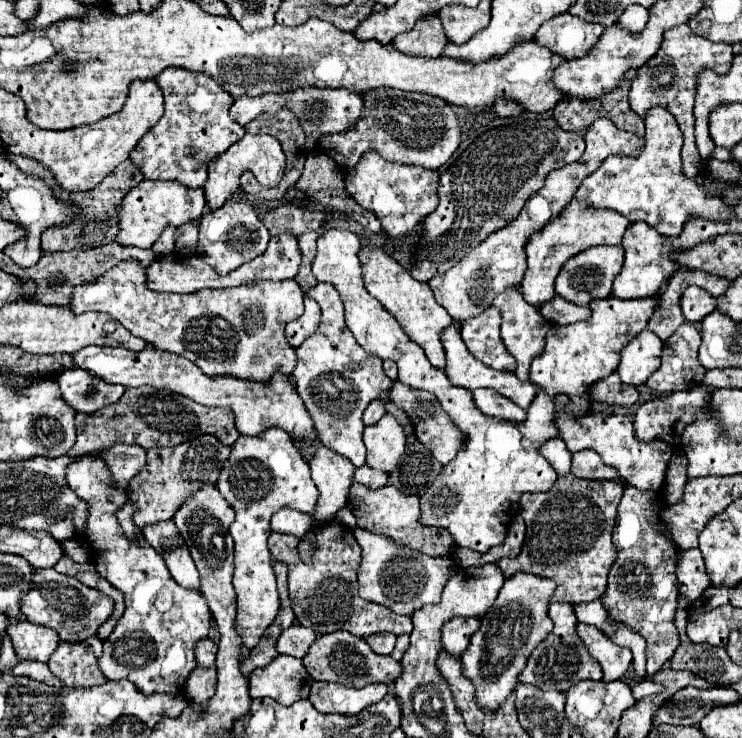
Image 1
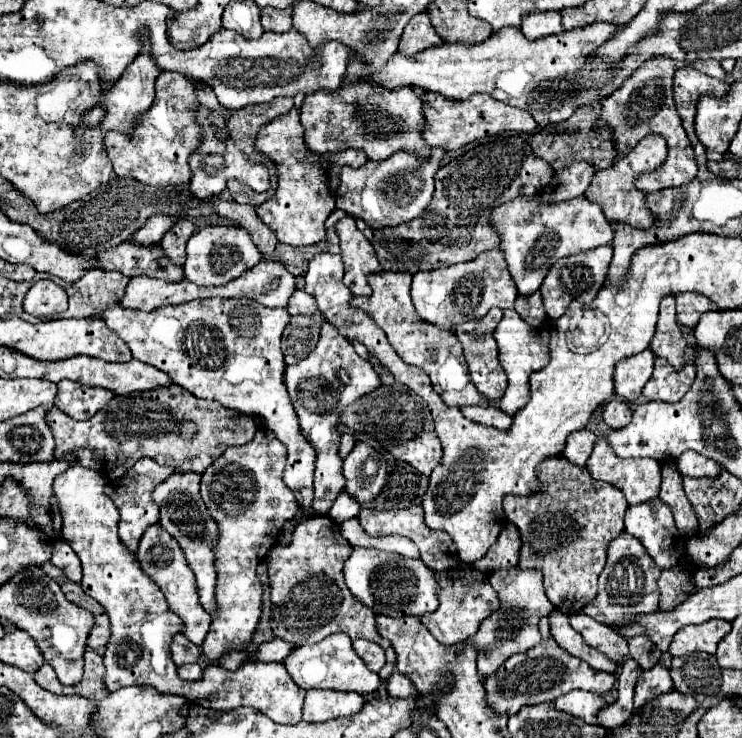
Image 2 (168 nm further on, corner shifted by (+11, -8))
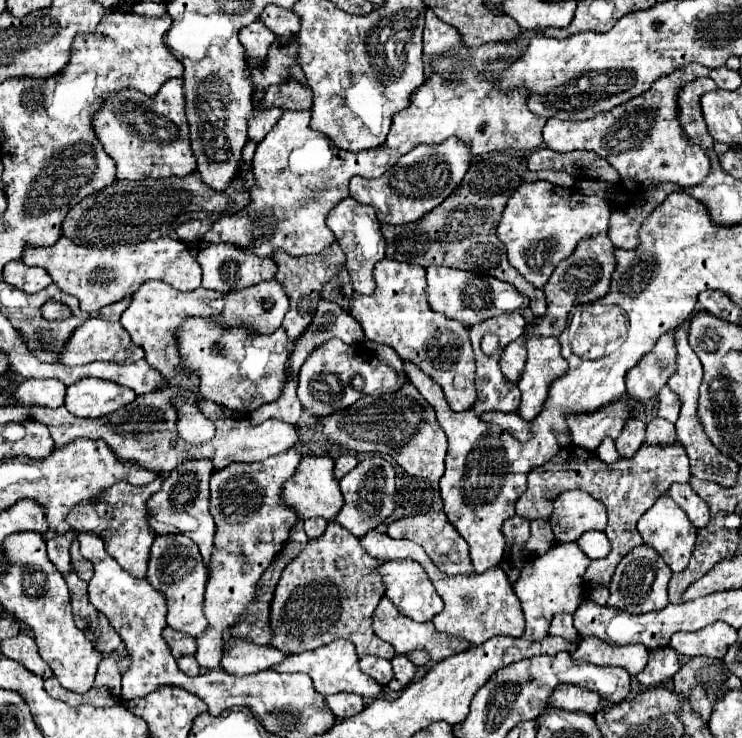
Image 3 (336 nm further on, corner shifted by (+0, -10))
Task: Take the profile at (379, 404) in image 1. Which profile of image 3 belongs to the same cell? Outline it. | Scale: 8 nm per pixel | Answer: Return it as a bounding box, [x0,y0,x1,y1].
[334,454,358,480]

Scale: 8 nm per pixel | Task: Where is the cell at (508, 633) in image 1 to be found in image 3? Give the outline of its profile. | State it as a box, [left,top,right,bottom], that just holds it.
[512,544,590,640]

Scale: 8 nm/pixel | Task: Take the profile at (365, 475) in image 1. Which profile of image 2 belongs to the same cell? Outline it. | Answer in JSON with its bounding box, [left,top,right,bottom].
[329,492,361,522]

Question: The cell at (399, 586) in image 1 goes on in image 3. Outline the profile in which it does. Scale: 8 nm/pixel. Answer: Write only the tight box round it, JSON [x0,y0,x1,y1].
[374,560,444,622]

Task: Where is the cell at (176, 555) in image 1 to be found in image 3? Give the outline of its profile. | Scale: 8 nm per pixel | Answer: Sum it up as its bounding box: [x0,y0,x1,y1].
[146,534,208,636]

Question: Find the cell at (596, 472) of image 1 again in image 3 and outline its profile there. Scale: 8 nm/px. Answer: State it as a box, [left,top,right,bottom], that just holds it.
[606,544,672,614]

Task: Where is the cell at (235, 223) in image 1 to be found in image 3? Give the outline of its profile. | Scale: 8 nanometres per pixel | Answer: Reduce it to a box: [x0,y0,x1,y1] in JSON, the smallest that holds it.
[198,242,276,292]

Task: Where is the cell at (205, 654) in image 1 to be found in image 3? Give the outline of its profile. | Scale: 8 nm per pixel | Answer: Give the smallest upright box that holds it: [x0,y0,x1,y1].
[164,628,196,660]

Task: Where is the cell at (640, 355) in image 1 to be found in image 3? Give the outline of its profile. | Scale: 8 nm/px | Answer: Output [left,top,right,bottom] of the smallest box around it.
[626,334,676,402]

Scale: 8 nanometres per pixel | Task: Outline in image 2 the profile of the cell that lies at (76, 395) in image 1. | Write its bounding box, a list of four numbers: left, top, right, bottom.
[55,380,115,420]

